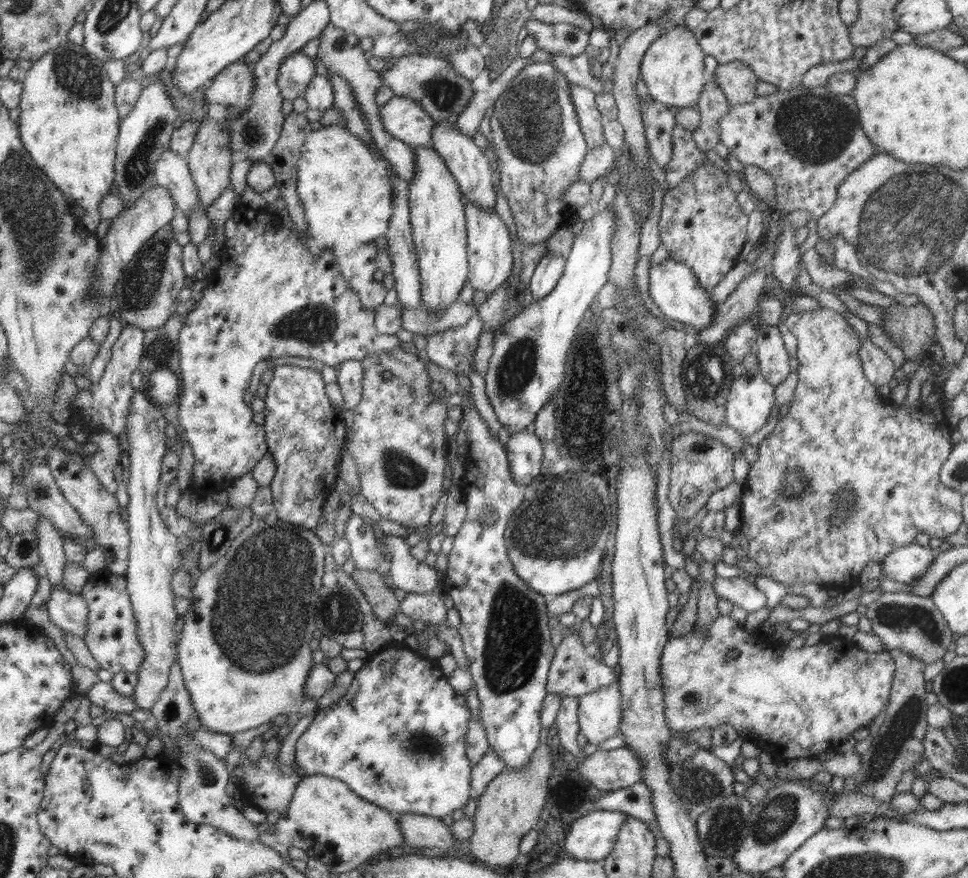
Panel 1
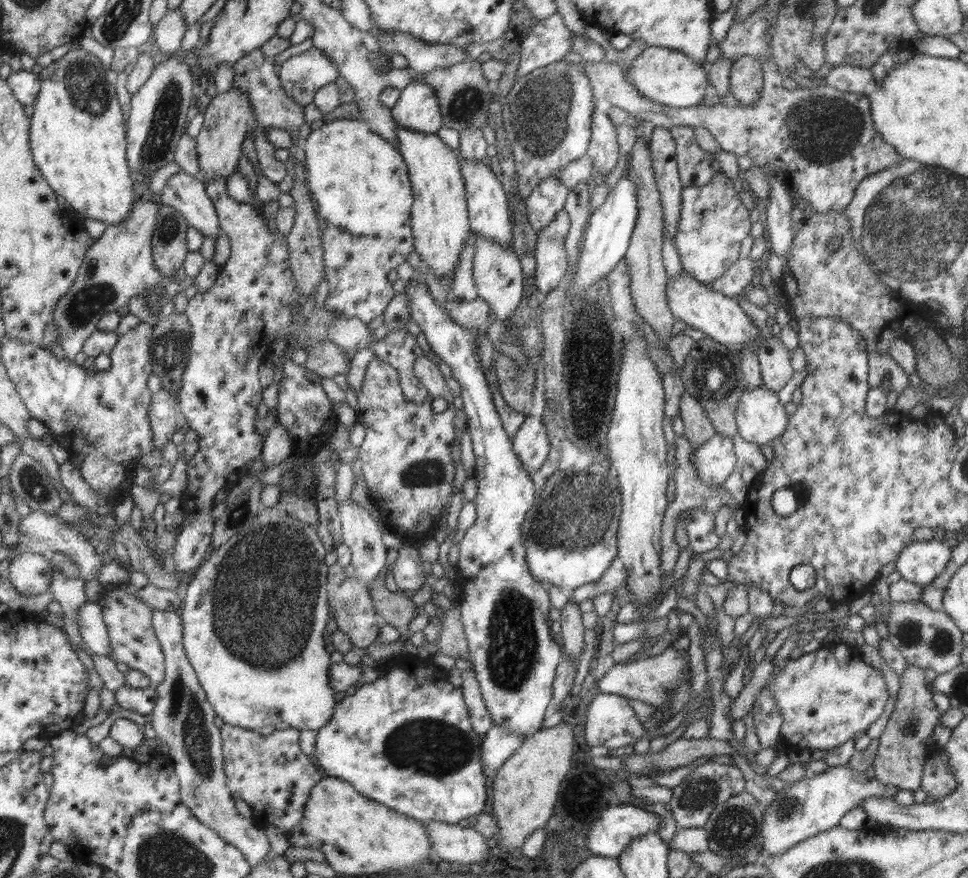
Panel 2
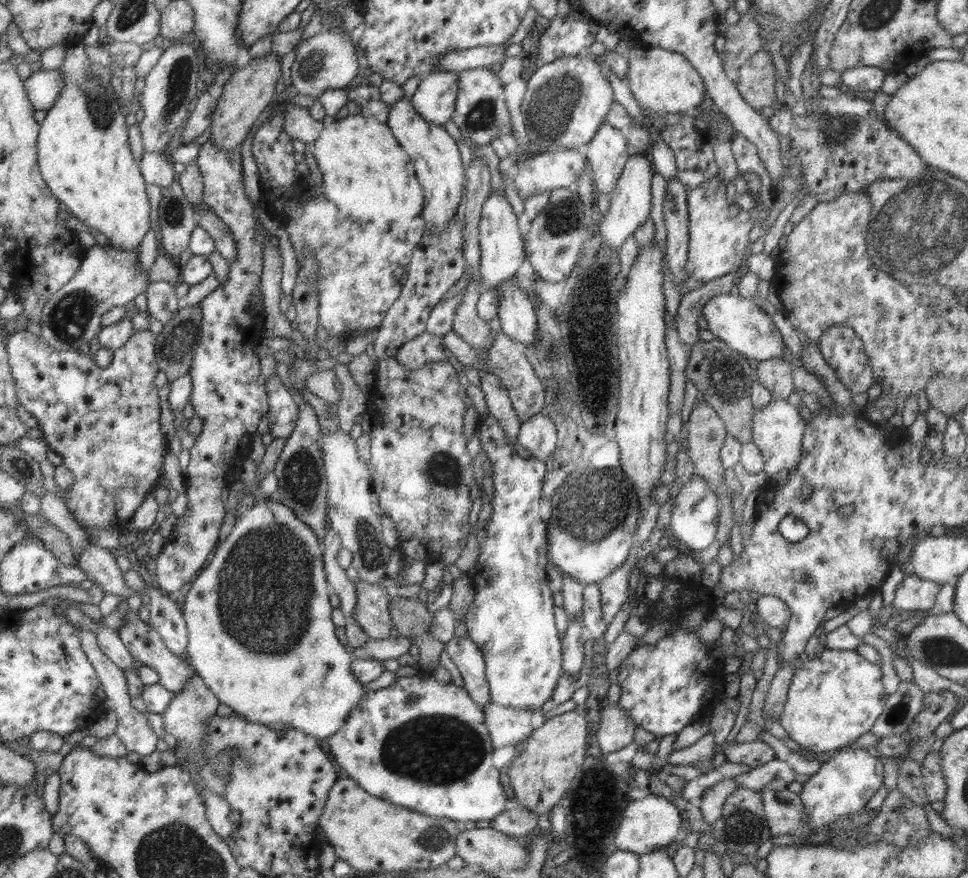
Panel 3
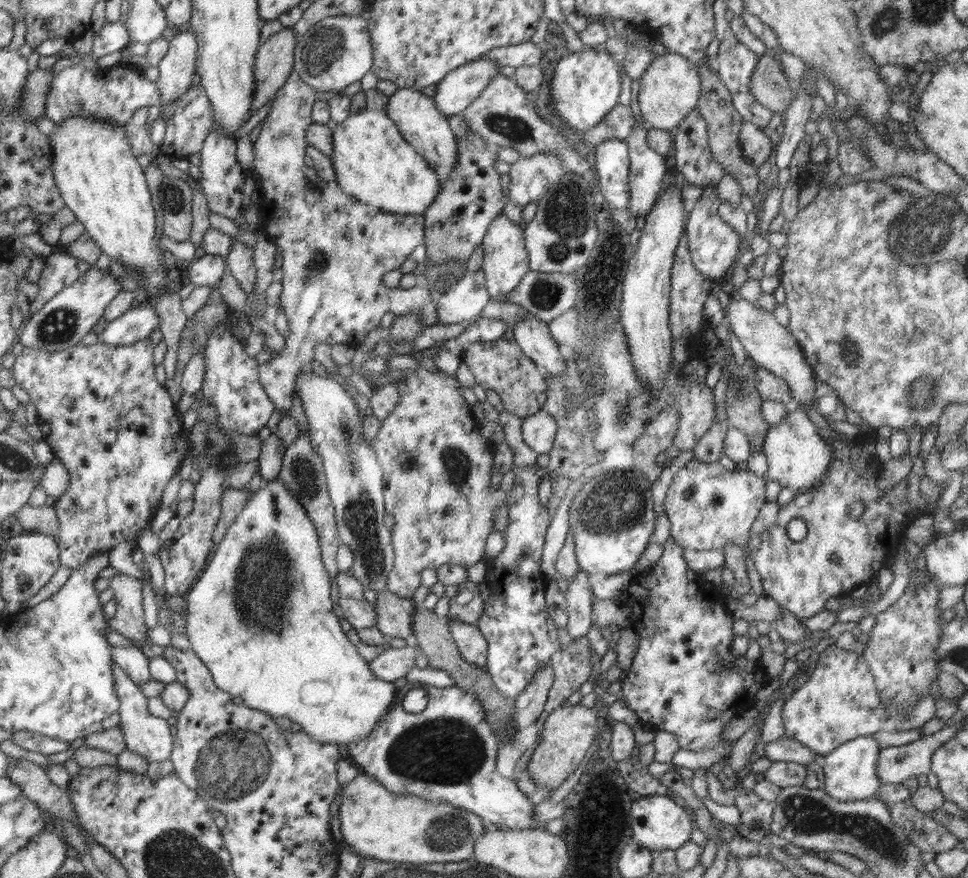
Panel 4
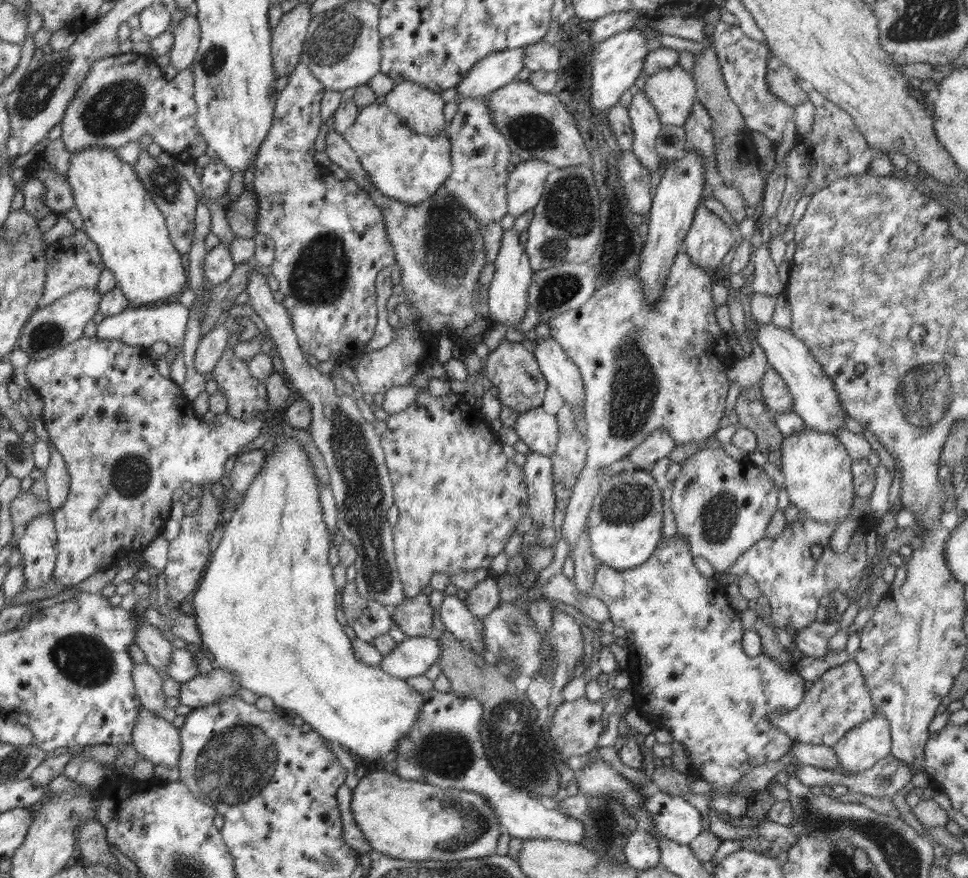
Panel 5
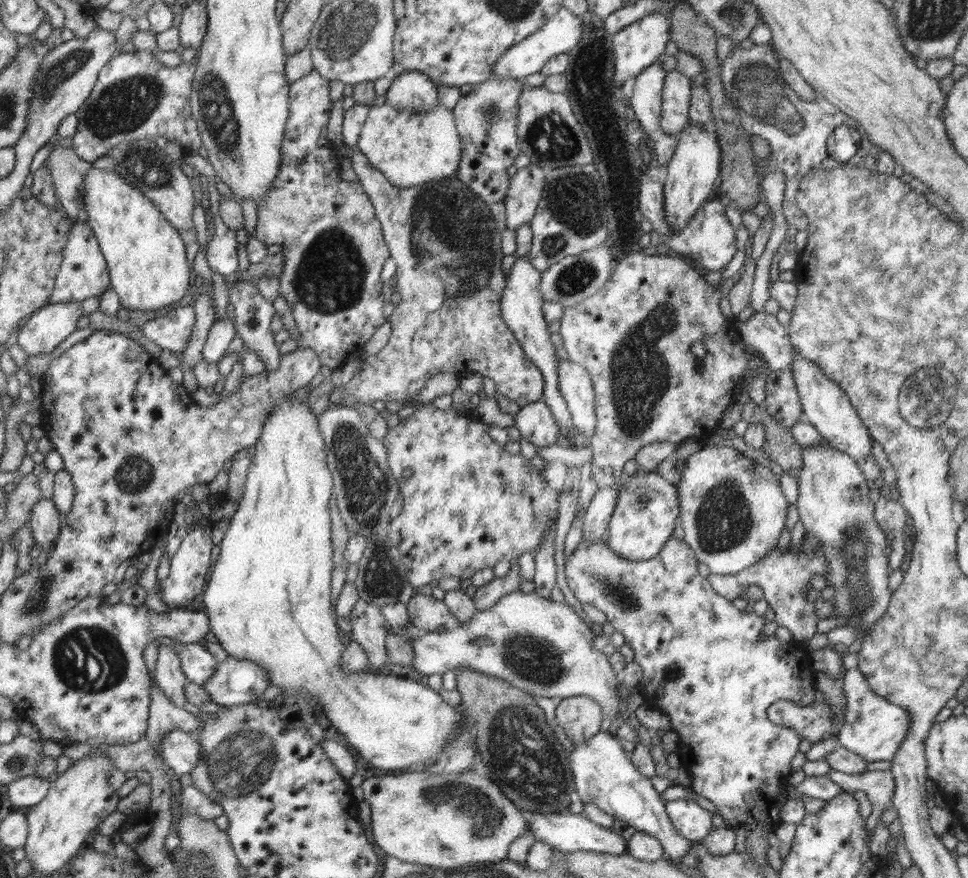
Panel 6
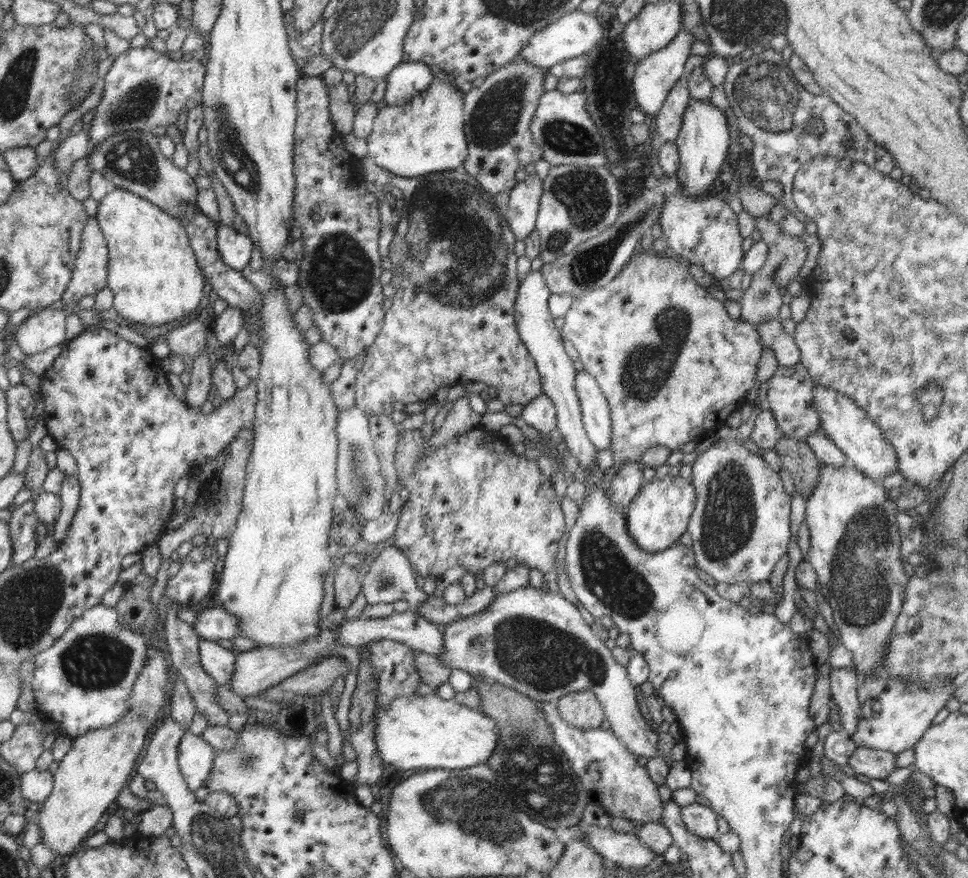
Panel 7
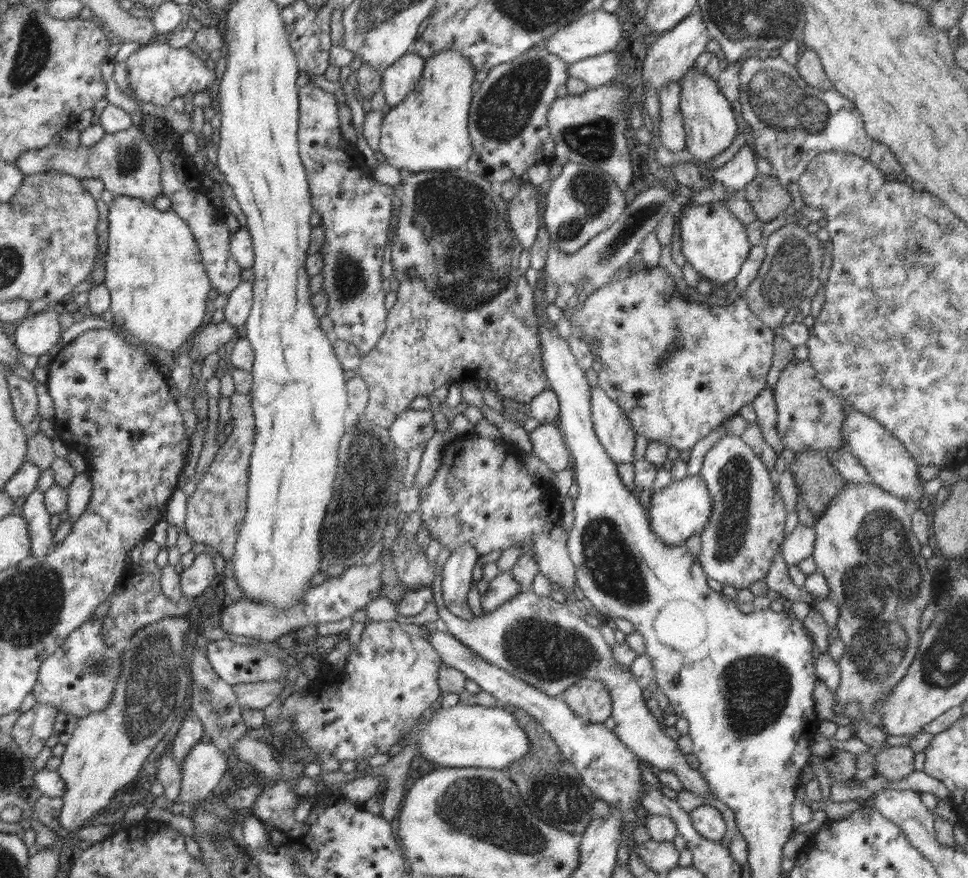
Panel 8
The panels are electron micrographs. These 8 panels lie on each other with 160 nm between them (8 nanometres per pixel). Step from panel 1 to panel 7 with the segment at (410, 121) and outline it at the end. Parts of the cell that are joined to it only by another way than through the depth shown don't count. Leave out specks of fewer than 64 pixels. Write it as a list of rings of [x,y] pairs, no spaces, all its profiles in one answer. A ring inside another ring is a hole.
[[[576,10],[564,14],[558,20],[547,24],[542,30],[535,32],[516,59],[523,58],[538,68],[549,69],[559,62],[586,54],[593,46],[596,46],[602,36],[604,36],[604,27],[600,25],[600,20],[594,13]]]

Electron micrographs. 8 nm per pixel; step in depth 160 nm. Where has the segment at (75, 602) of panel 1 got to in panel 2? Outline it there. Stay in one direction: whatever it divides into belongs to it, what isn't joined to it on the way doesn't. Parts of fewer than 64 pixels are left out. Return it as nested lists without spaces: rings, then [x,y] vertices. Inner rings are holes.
[[[86,601],[79,610],[78,626],[85,646],[97,655],[111,658],[111,644],[107,626],[104,624],[101,606],[97,602]]]

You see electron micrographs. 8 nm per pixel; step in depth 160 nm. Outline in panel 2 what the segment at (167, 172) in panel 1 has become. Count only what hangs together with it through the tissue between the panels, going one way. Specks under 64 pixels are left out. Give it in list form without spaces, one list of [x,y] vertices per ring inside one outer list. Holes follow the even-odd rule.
[[[180,169],[167,180],[159,200],[160,204],[173,206],[184,215],[189,226],[216,242],[221,230],[219,218],[201,178],[191,177]]]

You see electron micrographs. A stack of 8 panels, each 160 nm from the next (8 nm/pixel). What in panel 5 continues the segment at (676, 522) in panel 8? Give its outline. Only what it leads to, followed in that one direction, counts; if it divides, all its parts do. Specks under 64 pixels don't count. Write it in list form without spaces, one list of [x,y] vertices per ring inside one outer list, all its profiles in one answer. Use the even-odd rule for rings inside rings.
[[[628,469],[607,474],[590,509],[587,538],[592,554],[614,570],[631,569],[648,562],[662,540],[662,491],[646,471]]]

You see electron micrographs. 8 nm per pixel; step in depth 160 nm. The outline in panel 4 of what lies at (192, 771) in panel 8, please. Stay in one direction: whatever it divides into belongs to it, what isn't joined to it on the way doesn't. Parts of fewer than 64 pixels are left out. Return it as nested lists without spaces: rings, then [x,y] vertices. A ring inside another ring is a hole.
[[[114,665],[112,674],[115,682],[115,691],[120,701],[120,728],[123,732],[123,742],[121,746],[138,753],[148,762],[158,760],[169,760],[173,749],[172,732],[166,719],[156,717],[148,711],[147,696],[141,691],[141,688],[120,668]]]

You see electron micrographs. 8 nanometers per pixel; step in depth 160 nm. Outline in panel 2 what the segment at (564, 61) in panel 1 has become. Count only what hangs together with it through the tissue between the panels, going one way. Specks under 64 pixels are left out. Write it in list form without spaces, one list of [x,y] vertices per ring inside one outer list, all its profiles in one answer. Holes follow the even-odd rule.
[[[769,58],[763,64],[763,90],[760,100],[752,105],[734,105],[732,107],[701,103],[688,108],[664,106],[642,96],[633,84],[626,80],[623,70],[615,62],[581,62],[584,72],[589,76],[594,99],[607,100],[612,105],[620,107],[630,115],[631,119],[649,120],[656,127],[669,129],[671,126],[702,127],[708,130],[720,145],[721,150],[738,156],[749,156],[753,164],[766,172],[779,176],[788,186],[787,191],[792,197],[799,196],[808,202],[810,210],[820,214],[828,214],[840,210],[850,204],[857,186],[864,177],[876,171],[899,165],[902,156],[887,142],[884,142],[880,132],[877,132],[871,117],[871,102],[867,93],[848,93],[838,91],[832,86],[816,86],[816,88],[798,88],[787,90],[782,86],[785,76],[779,73],[775,60]]]

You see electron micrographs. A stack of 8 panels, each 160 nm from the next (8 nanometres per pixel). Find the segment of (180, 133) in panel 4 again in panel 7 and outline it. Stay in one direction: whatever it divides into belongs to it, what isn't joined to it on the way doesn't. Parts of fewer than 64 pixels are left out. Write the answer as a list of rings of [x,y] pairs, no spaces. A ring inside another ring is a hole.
[[[150,45],[143,48],[131,46],[115,58],[104,78],[104,94],[102,94],[100,104],[94,108],[93,119],[90,123],[88,153],[90,149],[95,148],[97,144],[113,134],[130,130],[150,132],[155,126],[168,127],[170,124],[175,124],[180,112],[186,112],[201,102],[205,74],[205,61],[195,58],[173,60],[168,57],[168,53],[157,52]]]

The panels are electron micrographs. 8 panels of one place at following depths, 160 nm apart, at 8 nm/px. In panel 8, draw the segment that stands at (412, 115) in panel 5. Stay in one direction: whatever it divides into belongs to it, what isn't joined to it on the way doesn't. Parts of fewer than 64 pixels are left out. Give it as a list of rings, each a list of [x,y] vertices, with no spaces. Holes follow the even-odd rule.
[[[408,52],[382,71],[381,89],[385,102],[391,107],[400,105],[412,93],[425,65],[417,52]]]

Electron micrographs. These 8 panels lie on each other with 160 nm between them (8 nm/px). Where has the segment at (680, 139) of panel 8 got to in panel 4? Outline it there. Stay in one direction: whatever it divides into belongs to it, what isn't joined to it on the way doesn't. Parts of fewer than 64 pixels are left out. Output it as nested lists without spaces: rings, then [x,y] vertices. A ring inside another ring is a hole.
[[[676,53],[656,55],[639,78],[638,102],[643,120],[654,129],[675,130],[686,115],[697,108],[701,94],[699,68]]]

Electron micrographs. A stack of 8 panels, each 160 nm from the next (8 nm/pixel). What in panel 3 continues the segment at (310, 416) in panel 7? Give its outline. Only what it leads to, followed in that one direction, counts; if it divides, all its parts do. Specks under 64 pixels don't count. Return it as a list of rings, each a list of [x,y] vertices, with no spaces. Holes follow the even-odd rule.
[[[259,497],[255,504],[240,516],[230,536],[224,542],[218,543],[210,564],[204,570],[201,569],[195,580],[187,587],[184,610],[181,611],[187,624],[189,660],[195,672],[216,695],[219,702],[230,706],[235,714],[243,716],[248,722],[266,725],[270,722],[282,722],[282,724],[290,724],[292,728],[303,730],[318,740],[326,740],[347,721],[351,710],[359,704],[367,692],[364,692],[362,689],[364,684],[357,681],[351,669],[354,656],[346,651],[345,646],[340,643],[334,633],[337,627],[331,617],[333,607],[328,599],[331,589],[330,584],[326,582],[327,575],[320,540],[311,527],[302,522],[291,508],[284,506],[283,503],[275,502],[272,498]]]

